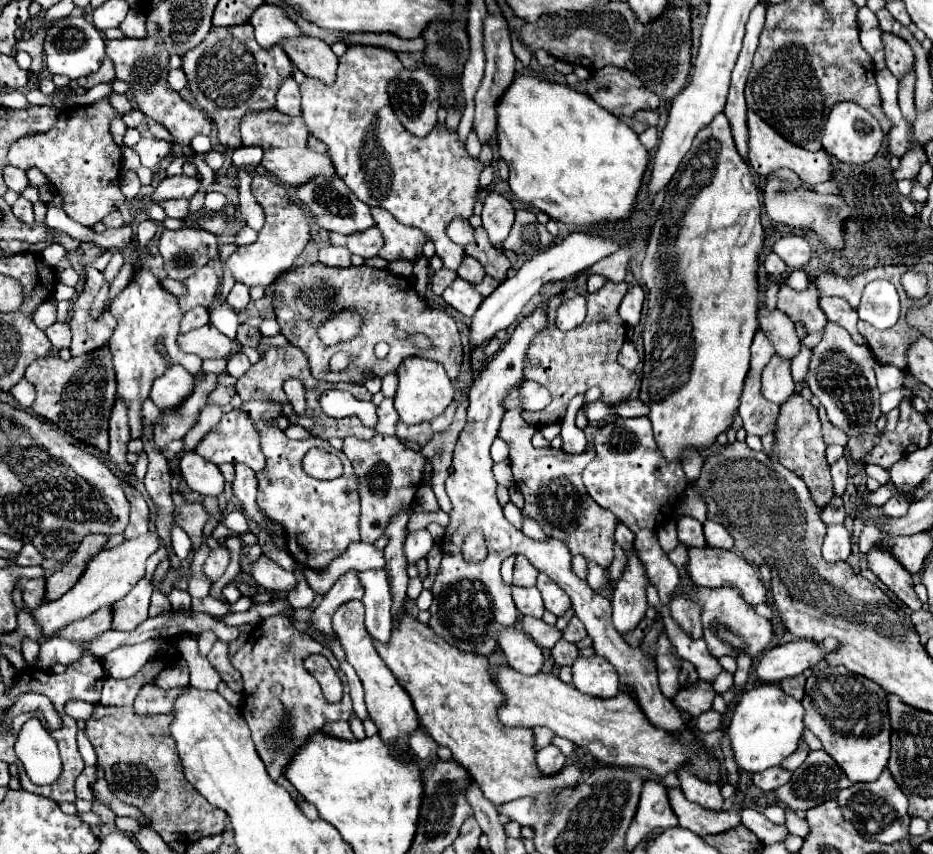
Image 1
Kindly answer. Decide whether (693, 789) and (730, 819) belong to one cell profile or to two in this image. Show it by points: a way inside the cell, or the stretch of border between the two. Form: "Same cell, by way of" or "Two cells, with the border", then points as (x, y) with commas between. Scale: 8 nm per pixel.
Two cells, with the border (680, 787), (683, 791), (683, 794), (691, 802), (694, 802), (695, 804), (702, 806), (703, 808), (710, 809), (710, 811), (718, 812), (722, 810)

